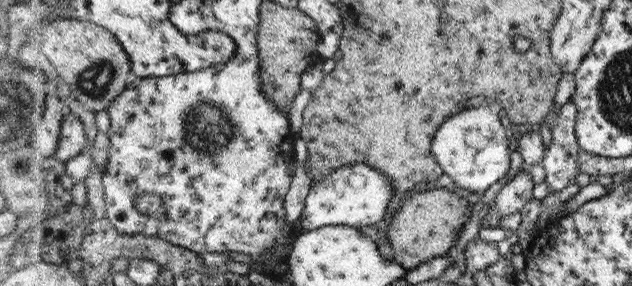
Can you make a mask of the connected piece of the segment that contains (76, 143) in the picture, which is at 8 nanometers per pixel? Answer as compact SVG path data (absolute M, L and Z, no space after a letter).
M67 111L63 124L61 145L55 154L51 166L55 176L63 170L65 164L75 159L88 146L88 132L84 128L84 122L78 115Z

